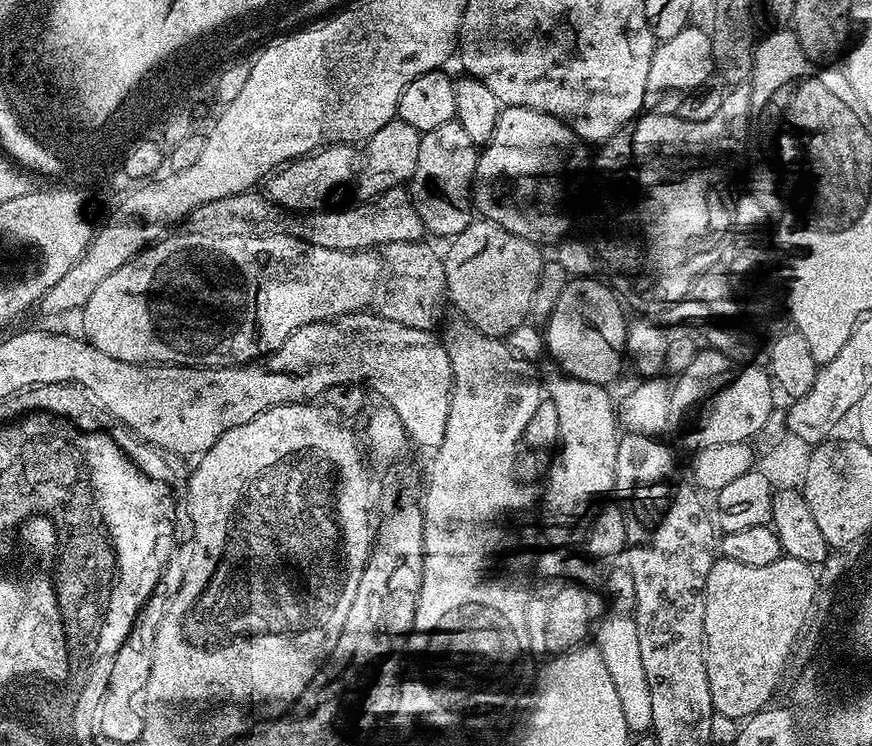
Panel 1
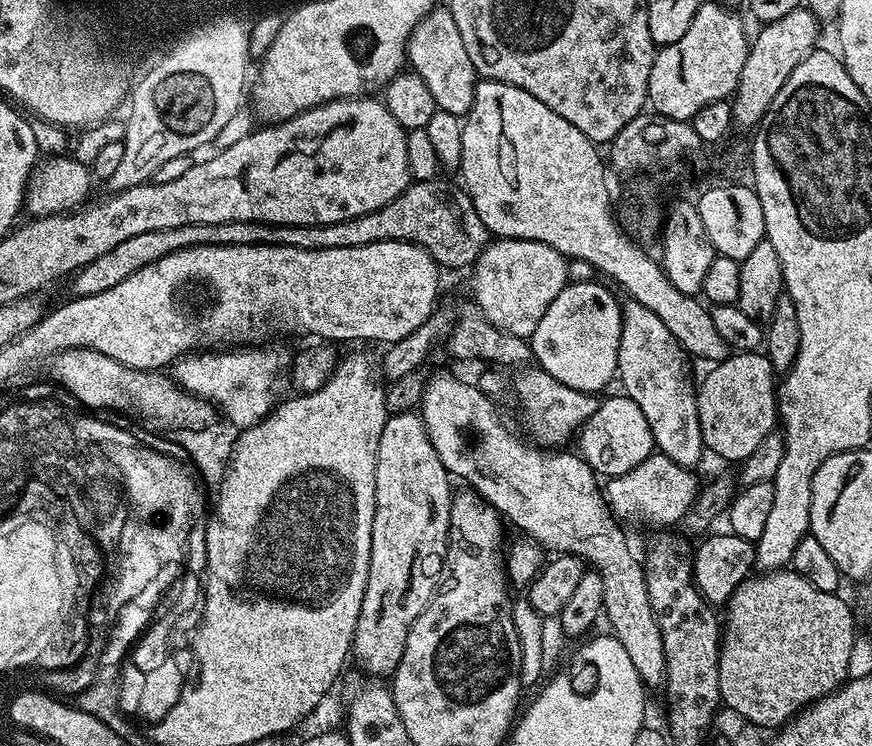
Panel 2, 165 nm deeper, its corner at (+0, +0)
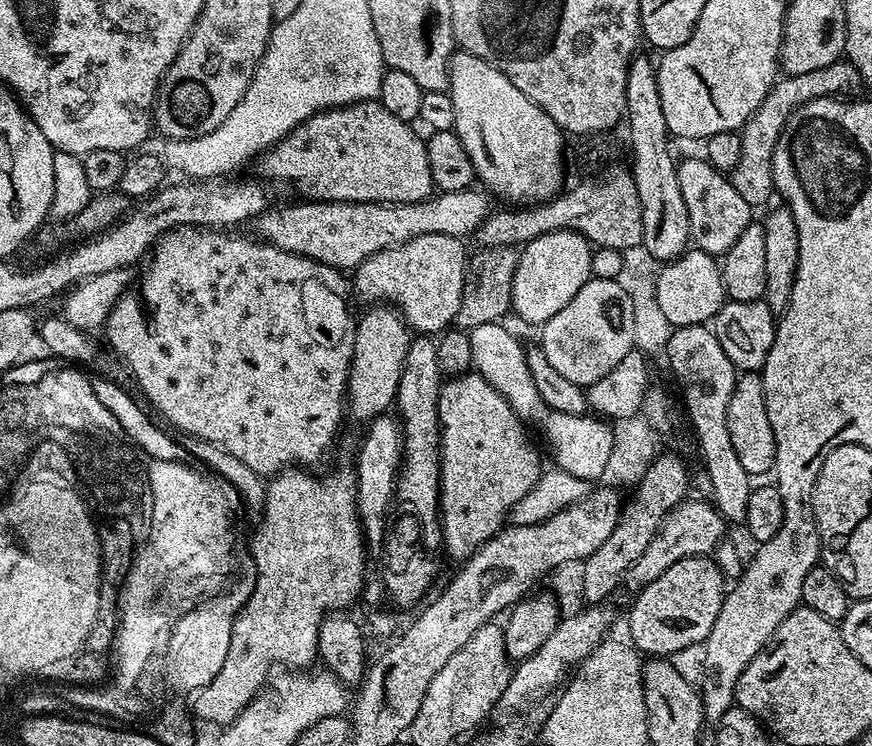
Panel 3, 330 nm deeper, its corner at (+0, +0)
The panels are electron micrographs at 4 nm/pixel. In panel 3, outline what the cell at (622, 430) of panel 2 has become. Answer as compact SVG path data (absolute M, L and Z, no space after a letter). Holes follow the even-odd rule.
M499 321L490 322L469 331L473 369L503 394L520 420L530 426L534 424L544 434L554 456L553 463L558 468L585 482L594 482L592 480L598 477L601 479L613 451L613 427L592 414L580 416L550 411L530 375L525 345L522 346L502 325Z

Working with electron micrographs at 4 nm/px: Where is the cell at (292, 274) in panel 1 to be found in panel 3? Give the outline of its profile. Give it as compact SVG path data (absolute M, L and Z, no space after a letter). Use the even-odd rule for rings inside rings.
M418 234L410 242L402 242L363 260L354 270L356 277L351 277L351 291L364 300L372 300L368 302L394 306L413 333L443 333L453 323L462 301L469 257L460 244L463 243L458 236Z

